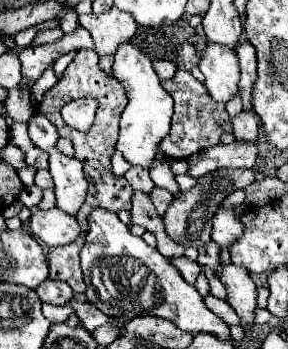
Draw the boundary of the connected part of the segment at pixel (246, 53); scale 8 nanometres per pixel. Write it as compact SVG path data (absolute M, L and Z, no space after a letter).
M239 41L235 49L239 63L241 63L241 81L239 87L243 89L243 109L251 109L251 87L257 79L257 57L255 49L249 41Z

